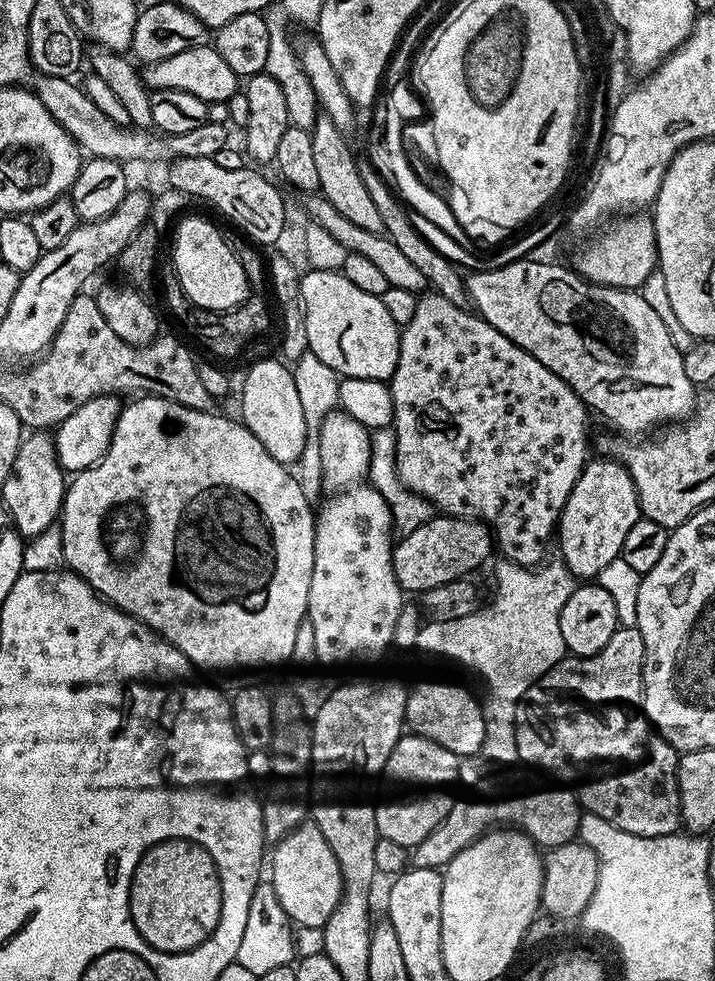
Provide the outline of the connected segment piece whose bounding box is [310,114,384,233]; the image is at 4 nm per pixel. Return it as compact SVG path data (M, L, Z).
M323 114L317 115L314 126L310 129L312 133L312 141L314 142L314 163L318 170L318 192L326 198L326 202L330 202L330 206L334 206L334 210L338 210L338 214L349 222L354 222L354 226L360 226L362 230L370 230L371 232L384 232L382 217L378 214L378 209L370 198L370 193L366 190L365 183L358 172L358 156L352 153L349 137L342 134L342 130L338 130L338 126L334 126L334 122L330 122L330 118Z

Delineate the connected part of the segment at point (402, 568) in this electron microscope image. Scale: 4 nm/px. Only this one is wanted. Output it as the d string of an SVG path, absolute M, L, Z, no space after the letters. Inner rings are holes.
M436 514L430 522L418 525L410 534L395 541L392 566L405 593L419 594L434 586L442 586L442 582L471 577L471 572L482 567L491 552L494 552L494 537L483 520Z

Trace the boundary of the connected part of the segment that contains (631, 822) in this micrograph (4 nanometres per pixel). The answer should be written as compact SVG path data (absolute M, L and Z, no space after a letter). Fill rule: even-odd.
M621 626L616 629L614 638L598 650L598 654L593 656L565 655L563 660L559 660L554 667L542 678L538 678L526 690L519 704L516 705L516 755L521 761L525 760L533 769L545 768L548 772L553 772L557 781L571 786L576 799L580 801L580 807L587 814L598 814L598 818L606 818L618 830L626 830L626 834L638 834L646 838L658 838L659 836L670 836L679 833L682 828L680 819L680 787L678 786L678 766L680 756L674 746L664 739L651 724L648 723L647 716L644 715L641 705L644 702L644 643L642 634L635 626Z

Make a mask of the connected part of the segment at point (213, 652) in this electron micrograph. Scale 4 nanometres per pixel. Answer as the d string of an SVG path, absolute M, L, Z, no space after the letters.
M141 395L133 404L125 403L114 426L112 441L106 454L85 472L71 477L64 493L64 507L60 509L58 527L62 534L64 564L81 576L99 596L118 610L152 628L166 642L170 642L197 669L200 668L264 668L267 664L291 661L294 637L298 626L306 623L310 578L314 574L314 534L316 518L310 497L295 475L287 467L270 458L270 453L239 419L227 420L215 411L190 410L162 396Z

